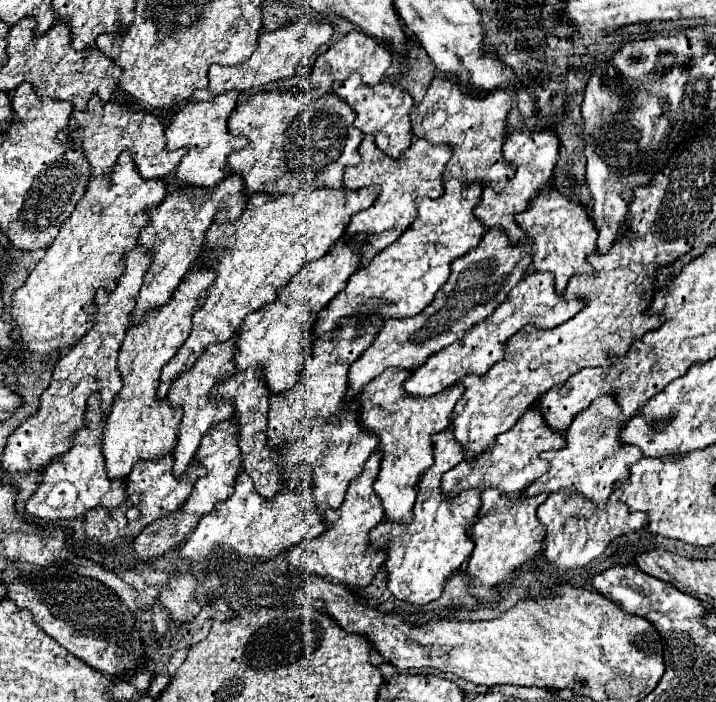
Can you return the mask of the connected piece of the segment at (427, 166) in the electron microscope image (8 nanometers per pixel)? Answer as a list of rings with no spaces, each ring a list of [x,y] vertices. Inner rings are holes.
[[[366,135],[358,147],[358,153],[362,155],[362,163],[358,163],[354,167],[344,167],[342,191],[380,187],[380,193],[378,193],[374,205],[370,205],[368,209],[364,209],[352,217],[342,239],[350,241],[358,235],[364,235],[358,251],[360,251],[362,263],[368,263],[376,253],[380,253],[384,247],[394,243],[396,237],[400,237],[402,231],[414,221],[416,197],[438,199],[442,195],[444,185],[440,181],[440,175],[444,173],[444,165],[450,159],[452,151],[448,145],[432,145],[426,139],[418,139],[398,159],[392,159],[392,157],[384,155],[380,149],[376,149],[372,135]]]

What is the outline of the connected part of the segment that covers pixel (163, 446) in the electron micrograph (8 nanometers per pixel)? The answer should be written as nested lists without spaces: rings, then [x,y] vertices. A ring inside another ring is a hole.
[[[192,269],[188,277],[182,279],[172,299],[152,311],[142,325],[130,327],[126,339],[122,341],[118,355],[118,369],[122,377],[122,389],[114,397],[112,413],[104,425],[102,453],[106,459],[106,471],[112,481],[126,481],[132,467],[138,461],[156,461],[170,455],[176,447],[178,427],[182,419],[180,409],[172,409],[168,399],[158,401],[156,389],[160,381],[162,367],[178,353],[190,335],[190,319],[196,307],[202,307],[206,299],[206,289],[212,285],[214,273],[210,269]]]

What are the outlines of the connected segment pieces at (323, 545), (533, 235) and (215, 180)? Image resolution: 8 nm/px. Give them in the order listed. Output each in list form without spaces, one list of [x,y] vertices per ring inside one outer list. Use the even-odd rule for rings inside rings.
[[[374,451],[374,455],[366,461],[364,471],[354,481],[350,481],[340,509],[330,511],[334,519],[328,521],[328,529],[320,537],[314,537],[310,541],[300,541],[298,545],[288,549],[286,559],[290,567],[302,569],[302,573],[316,573],[318,577],[324,579],[346,581],[346,585],[350,587],[364,589],[370,585],[370,581],[374,579],[374,575],[378,573],[378,569],[384,565],[386,559],[382,551],[370,549],[370,539],[368,539],[368,531],[376,527],[384,517],[384,509],[380,505],[380,499],[376,499],[373,489],[378,469],[380,469],[380,451]]]
[[[546,189],[544,193],[540,193],[538,197],[532,199],[532,203],[528,205],[528,209],[524,213],[516,215],[516,223],[532,239],[530,247],[532,247],[532,267],[534,267],[534,271],[552,273],[554,281],[556,281],[556,293],[564,293],[566,283],[568,283],[568,279],[572,275],[592,275],[592,265],[588,263],[588,255],[592,255],[596,251],[596,237],[598,237],[598,233],[596,233],[590,217],[586,215],[586,211],[580,207],[580,203],[562,197],[554,189]],[[530,209],[534,209],[536,215],[530,215]]]
[[[228,91],[224,95],[218,95],[214,101],[202,101],[202,103],[186,103],[172,123],[166,127],[166,150],[174,151],[178,147],[186,147],[188,153],[182,157],[180,165],[176,167],[176,179],[180,187],[200,187],[200,189],[212,189],[226,177],[226,157],[234,151],[240,151],[248,145],[248,139],[230,135],[226,121],[230,113],[236,107],[238,91]]]

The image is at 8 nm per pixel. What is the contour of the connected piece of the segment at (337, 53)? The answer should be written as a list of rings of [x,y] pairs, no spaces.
[[[350,31],[348,35],[344,35],[336,45],[332,45],[326,53],[322,53],[312,71],[310,71],[310,95],[314,97],[322,97],[324,93],[328,95],[332,91],[332,83],[336,79],[346,79],[348,75],[352,73],[360,73],[362,75],[362,81],[368,85],[368,87],[374,87],[382,81],[384,77],[384,71],[390,67],[390,61],[392,61],[392,55],[390,51],[376,43],[376,39],[368,37],[366,33],[360,33],[360,31]]]

